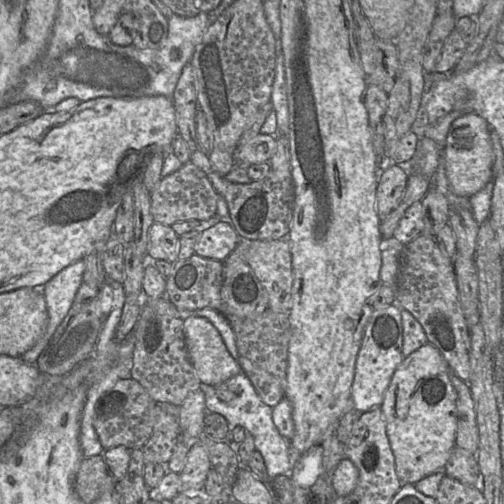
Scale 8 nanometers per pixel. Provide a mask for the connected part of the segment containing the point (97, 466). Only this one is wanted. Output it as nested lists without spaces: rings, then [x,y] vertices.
[[[103,456],[85,457],[75,475],[73,490],[83,502],[93,503],[105,494],[115,493],[115,482]]]

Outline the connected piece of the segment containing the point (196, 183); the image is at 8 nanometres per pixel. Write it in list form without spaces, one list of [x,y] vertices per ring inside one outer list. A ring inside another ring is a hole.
[[[192,162],[183,164],[172,174],[163,177],[151,193],[151,214],[156,223],[171,226],[176,222],[208,220],[217,213],[218,194],[206,174]]]

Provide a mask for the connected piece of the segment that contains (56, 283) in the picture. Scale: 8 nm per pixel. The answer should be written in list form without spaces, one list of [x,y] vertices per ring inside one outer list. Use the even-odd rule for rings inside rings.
[[[85,257],[73,262],[58,272],[41,288],[46,301],[48,323],[40,340],[22,356],[22,360],[25,363],[35,363],[57,327],[67,316],[77,291],[83,282],[85,265]]]

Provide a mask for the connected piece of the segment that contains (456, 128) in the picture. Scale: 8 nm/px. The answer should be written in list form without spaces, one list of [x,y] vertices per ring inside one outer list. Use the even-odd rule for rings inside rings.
[[[475,113],[456,118],[447,133],[444,159],[449,186],[455,195],[469,198],[479,192],[493,174],[494,155],[487,121]]]

